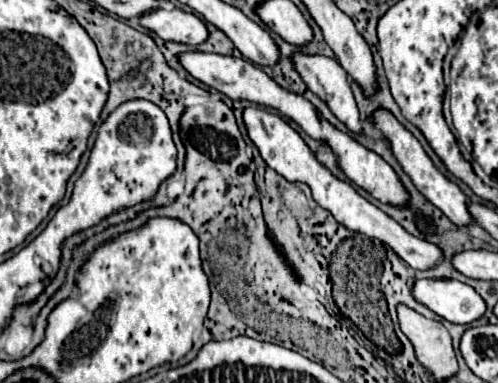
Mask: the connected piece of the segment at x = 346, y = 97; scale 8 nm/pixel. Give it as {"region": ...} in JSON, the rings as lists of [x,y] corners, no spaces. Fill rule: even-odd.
{"region":[[[296,54],[294,56],[294,64],[296,64],[296,70],[300,72],[302,80],[308,84],[308,88],[328,104],[328,108],[332,110],[332,114],[344,122],[348,126],[350,132],[354,134],[362,134],[364,128],[362,128],[362,120],[360,120],[360,112],[358,112],[358,106],[356,106],[356,100],[352,96],[352,90],[350,90],[350,82],[348,82],[348,76],[344,72],[344,68],[334,60],[334,58],[326,58],[326,56],[304,56],[304,54]]]}

